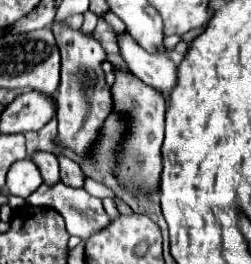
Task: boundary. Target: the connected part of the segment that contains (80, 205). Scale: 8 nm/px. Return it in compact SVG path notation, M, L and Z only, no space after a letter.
M63 182L53 184L53 188L41 184L41 188L27 198L27 202L57 210L67 224L67 232L83 240L109 224L109 216L99 198L87 194L83 188L71 188Z

